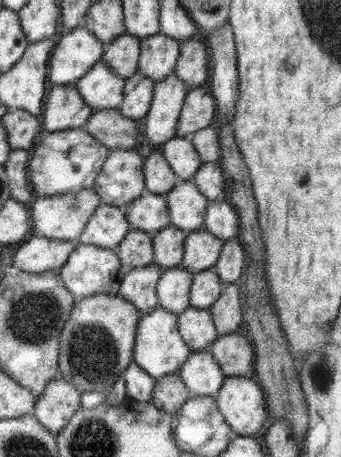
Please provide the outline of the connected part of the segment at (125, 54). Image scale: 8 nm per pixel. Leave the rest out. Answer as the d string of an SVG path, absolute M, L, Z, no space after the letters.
M125 33L105 45L102 61L126 80L138 71L140 53L140 38Z

